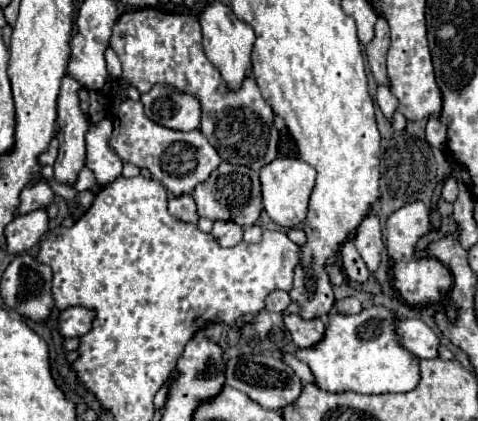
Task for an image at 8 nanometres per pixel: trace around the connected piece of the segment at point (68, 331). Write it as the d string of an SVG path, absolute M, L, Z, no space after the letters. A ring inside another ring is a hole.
M67 307L59 315L59 331L63 337L81 337L91 329L93 323L93 309L85 307Z

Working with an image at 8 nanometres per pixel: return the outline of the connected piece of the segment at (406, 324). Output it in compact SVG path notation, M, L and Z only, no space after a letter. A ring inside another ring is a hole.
M409 317L397 319L397 337L413 355L421 359L437 357L439 337L435 337L435 331L425 321Z

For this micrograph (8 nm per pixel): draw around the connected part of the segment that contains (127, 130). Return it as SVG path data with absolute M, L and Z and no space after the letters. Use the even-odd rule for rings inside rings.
M109 77L105 87L101 89L101 95L107 99L109 107L107 113L113 119L113 133L109 137L109 147L123 163L133 163L135 167L147 167L159 183L163 183L175 197L191 193L199 183L207 181L209 175L219 167L221 157L217 151L209 145L205 135L201 135L199 129L195 131L173 131L167 127L161 127L145 117L143 105L133 99L119 99L119 79Z

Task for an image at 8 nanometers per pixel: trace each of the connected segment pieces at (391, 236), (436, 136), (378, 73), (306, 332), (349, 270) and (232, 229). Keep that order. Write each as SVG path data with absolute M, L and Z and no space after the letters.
M421 201L397 209L385 223L387 229L387 255L393 259L393 287L411 307L443 303L449 297L453 275L445 265L433 257L415 257L415 243L429 233L429 211Z
M431 115L425 127L425 139L429 141L431 147L443 149L445 139L447 139L447 127L439 121L439 115Z
M379 17L377 25L375 25L375 37L365 47L367 63L369 63L369 69L371 69L377 85L389 85L389 77L387 77L387 69L385 69L387 51L389 51L389 25L383 17Z
M285 313L283 323L297 347L311 347L317 341L321 341L325 333L325 319L321 317L315 317L313 321L305 321L299 313Z
M345 241L345 245L341 245L341 265L343 265L345 275L357 283L365 283L371 275L365 261L361 261L361 257L351 241Z
M217 221L213 225L211 235L217 239L221 247L235 247L243 239L243 227L233 221Z

